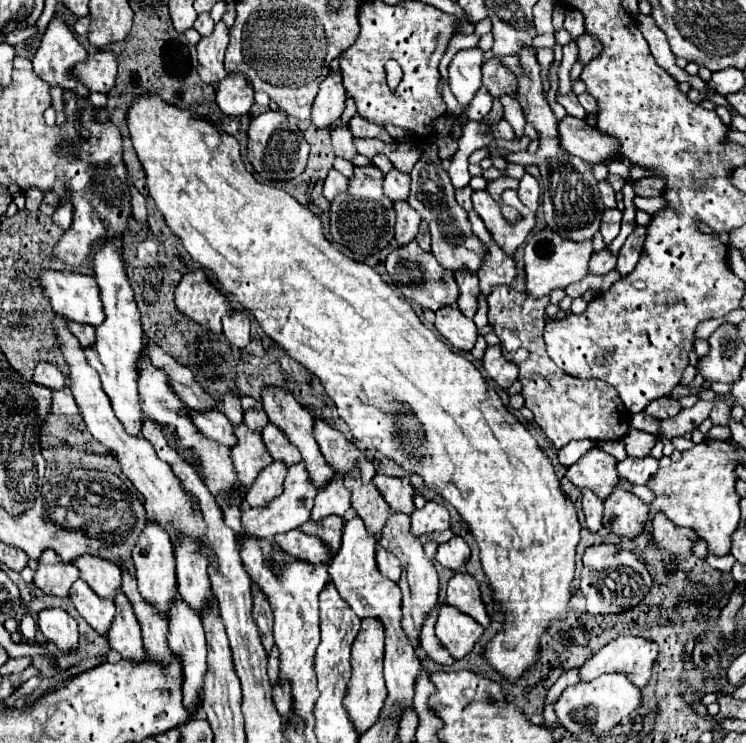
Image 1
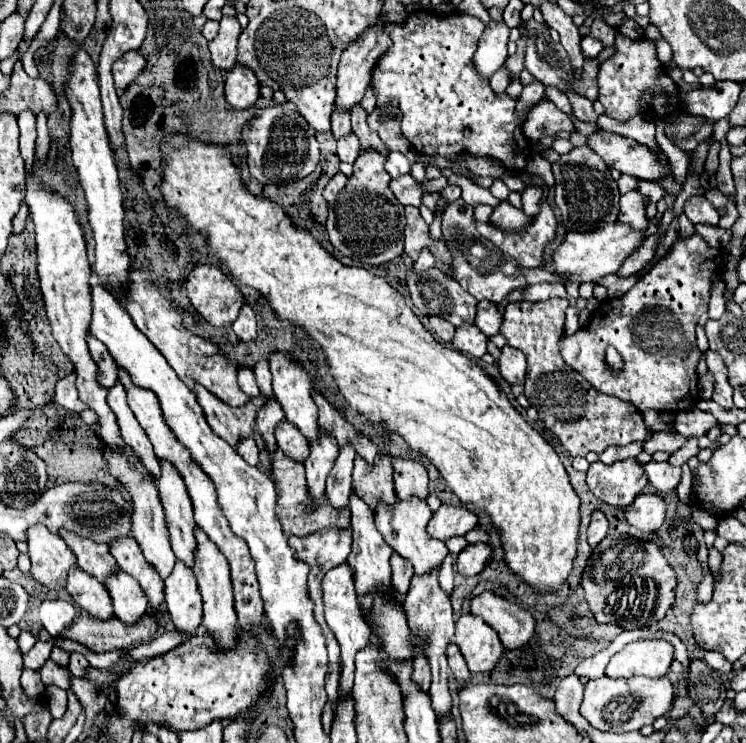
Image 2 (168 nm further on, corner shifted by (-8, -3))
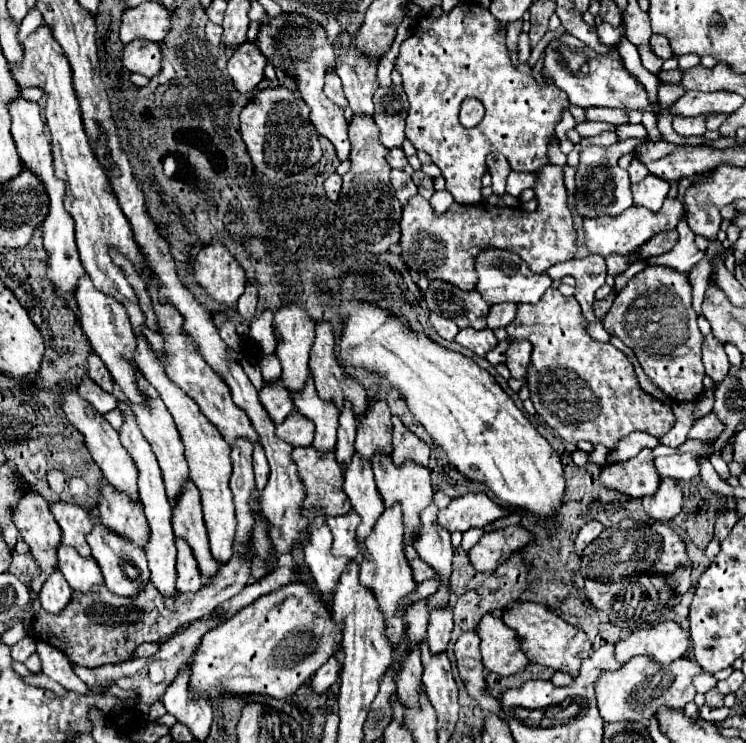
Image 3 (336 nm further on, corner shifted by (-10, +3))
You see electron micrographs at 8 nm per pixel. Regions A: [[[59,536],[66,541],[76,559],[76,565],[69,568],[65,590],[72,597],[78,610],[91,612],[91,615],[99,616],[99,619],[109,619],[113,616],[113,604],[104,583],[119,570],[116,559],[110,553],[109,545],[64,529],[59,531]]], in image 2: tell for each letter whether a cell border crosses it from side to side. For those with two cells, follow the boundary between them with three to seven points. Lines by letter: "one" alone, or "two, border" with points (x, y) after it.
A: two, border (76, 565), (90, 574), (103, 583)

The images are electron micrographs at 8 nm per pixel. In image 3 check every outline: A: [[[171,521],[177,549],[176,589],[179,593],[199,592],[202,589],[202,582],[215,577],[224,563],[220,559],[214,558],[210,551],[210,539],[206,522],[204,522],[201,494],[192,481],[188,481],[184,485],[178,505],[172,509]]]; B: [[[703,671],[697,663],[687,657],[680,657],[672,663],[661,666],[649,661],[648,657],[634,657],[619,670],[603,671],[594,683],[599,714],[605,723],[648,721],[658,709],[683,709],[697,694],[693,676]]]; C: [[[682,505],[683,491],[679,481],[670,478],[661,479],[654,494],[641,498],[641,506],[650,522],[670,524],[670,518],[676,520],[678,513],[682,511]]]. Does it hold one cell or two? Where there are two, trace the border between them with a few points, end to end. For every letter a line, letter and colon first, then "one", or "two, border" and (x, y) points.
A: two, border (175, 537), (180, 537), (190, 548), (200, 575), (204, 579)
B: one
C: one

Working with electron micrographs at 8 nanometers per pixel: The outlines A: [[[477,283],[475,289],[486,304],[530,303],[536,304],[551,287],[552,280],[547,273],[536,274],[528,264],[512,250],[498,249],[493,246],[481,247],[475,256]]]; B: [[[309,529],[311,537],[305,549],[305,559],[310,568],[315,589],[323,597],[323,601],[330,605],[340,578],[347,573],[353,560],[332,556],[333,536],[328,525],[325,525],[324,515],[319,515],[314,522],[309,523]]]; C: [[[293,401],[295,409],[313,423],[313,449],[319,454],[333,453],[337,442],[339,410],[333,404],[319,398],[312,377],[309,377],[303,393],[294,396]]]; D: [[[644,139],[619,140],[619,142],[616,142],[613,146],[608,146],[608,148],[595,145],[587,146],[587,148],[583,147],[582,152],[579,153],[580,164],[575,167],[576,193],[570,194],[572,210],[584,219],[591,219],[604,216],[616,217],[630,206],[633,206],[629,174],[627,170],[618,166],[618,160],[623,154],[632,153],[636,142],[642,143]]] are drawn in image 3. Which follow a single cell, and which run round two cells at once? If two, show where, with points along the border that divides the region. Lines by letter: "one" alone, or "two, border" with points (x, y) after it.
A: one
B: one
C: one
D: one

